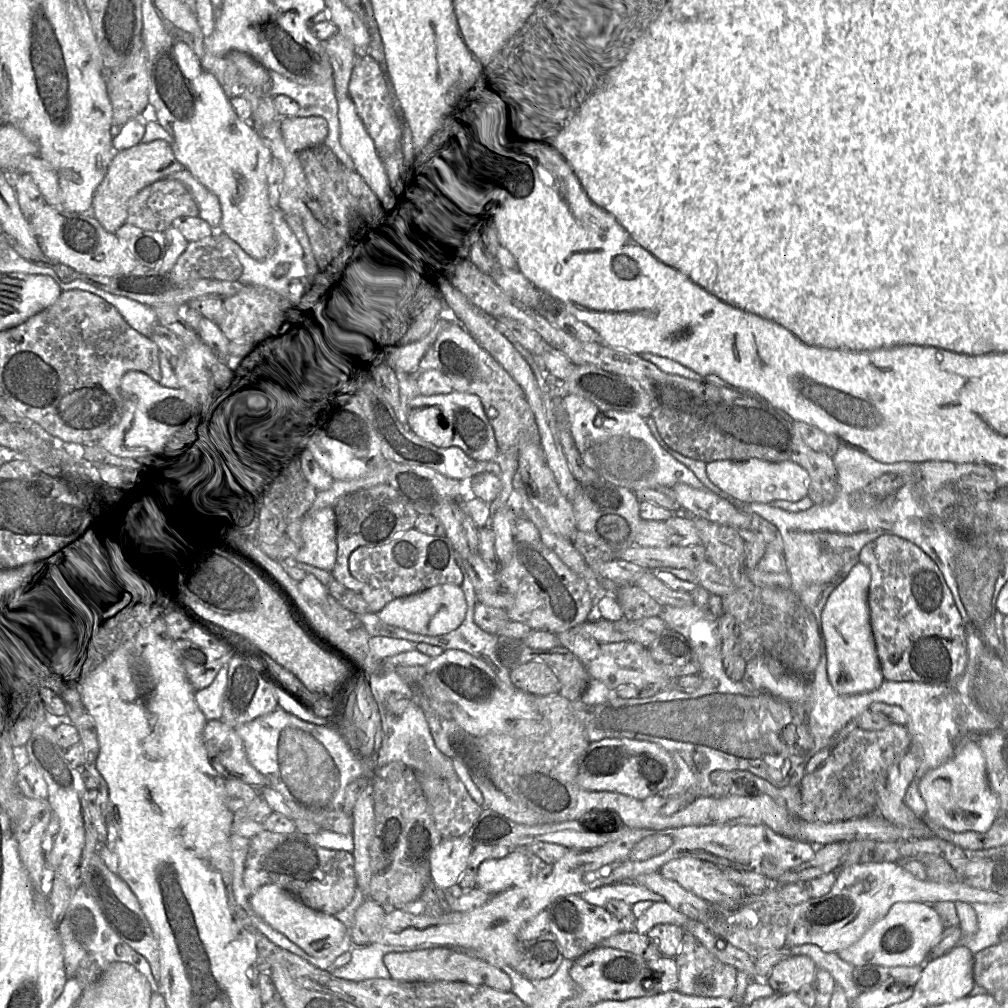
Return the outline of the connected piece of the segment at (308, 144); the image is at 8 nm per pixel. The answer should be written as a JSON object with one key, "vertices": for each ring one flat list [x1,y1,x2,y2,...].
{"vertices":[[319,116,283,117,280,129,287,149,293,153,325,144,328,133,327,122]]}

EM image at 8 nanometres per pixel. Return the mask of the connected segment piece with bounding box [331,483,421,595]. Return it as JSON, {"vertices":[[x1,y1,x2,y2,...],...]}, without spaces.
{"vertices":[[389,484,353,491,342,496,334,506,337,524,337,556,332,576,344,587,362,595,362,583,350,572,349,558,360,547,384,545,399,534,415,528,419,515]]}

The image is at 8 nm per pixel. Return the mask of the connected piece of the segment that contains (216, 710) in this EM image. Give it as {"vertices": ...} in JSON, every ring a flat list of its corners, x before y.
{"vertices":[[227,664,217,673,214,681,206,688,196,691,195,700,206,720,218,720,222,715,222,698,227,685]]}

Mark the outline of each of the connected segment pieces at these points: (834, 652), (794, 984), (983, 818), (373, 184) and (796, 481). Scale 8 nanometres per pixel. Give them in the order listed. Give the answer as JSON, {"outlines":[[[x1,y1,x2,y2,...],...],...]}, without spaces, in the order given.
{"outlines":[[[858,563,832,592,822,613,823,636,828,650,828,677,841,697,872,692,885,680,871,624,870,583,868,566]],[[788,956,774,966,766,983,775,993,797,993,802,986,812,984,816,969,816,964,808,956]],[[962,736,951,758,927,771,918,788,926,805,925,816,948,831,985,833,1000,815,999,801,989,785,977,736]],[[349,89,346,96,339,96,339,98,336,91,335,93,338,103,340,143,353,161,354,171,356,171,364,179,373,191,380,195,389,193,390,181,386,174,383,160,379,157,372,139,356,115,355,104,349,95]],[[718,460,707,463,706,472,716,486,742,503,797,502,806,496,809,497,810,477,807,471,790,461]]]}

